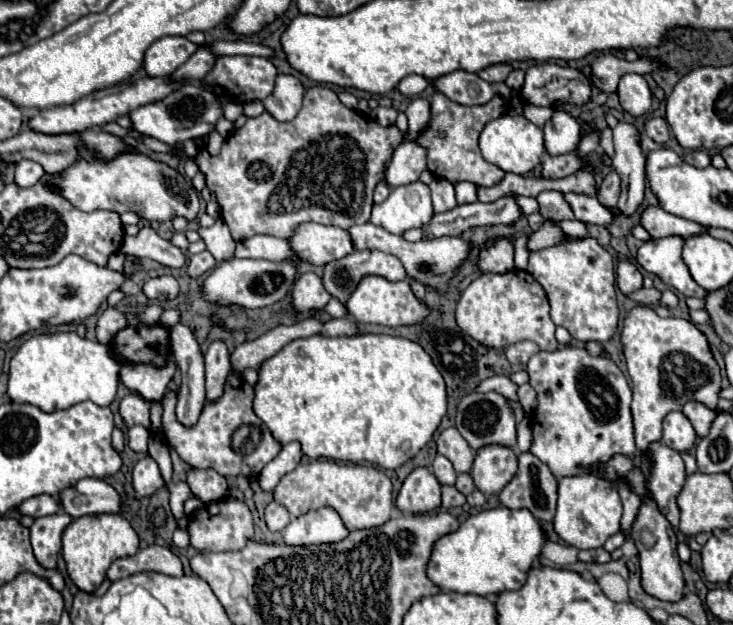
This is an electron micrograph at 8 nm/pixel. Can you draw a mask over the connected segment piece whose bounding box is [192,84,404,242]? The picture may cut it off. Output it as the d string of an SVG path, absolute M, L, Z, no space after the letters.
M312 86L306 90L304 94L304 104L300 108L300 112L296 114L294 120L290 122L278 122L272 114L268 112L262 112L260 116L256 118L248 118L246 124L242 128L238 128L232 136L228 136L222 144L222 150L220 154L216 156L210 156L210 152L206 148L200 148L198 154L192 158L196 164L198 164L198 170L204 174L206 178L206 186L216 194L216 200L220 204L220 214L222 214L222 220L228 224L230 228L230 234L236 242L240 240L246 240L250 236L256 236L256 234L268 234L268 236L276 236L276 238L288 238L292 234L292 228L300 222L316 222L316 224L330 224L330 226L338 226L338 228L350 228L354 224L364 224L370 220L370 212L372 212L372 206L374 206L374 200L372 200L372 192L374 192L374 184L378 184L380 180L384 180L384 170L392 158L392 152L396 150L396 146L402 142L402 132L396 128L396 126L380 126L374 118L370 118L368 114L362 114L358 110L350 110L346 108L336 92L328 86Z

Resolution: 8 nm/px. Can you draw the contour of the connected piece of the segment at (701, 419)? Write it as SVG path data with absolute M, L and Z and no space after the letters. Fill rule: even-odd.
M690 400L688 404L684 404L684 416L692 422L696 434L702 438L702 436L708 434L710 424L716 418L716 412L710 410L710 408L706 408L704 404L700 404L696 400Z

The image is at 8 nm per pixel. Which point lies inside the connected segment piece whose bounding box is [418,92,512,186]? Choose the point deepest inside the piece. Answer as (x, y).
(452, 140)

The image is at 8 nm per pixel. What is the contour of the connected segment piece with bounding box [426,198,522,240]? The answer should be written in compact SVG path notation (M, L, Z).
M498 198L496 202L482 204L466 204L456 206L444 214L434 214L428 222L426 240L436 240L442 236L460 236L468 232L474 226L486 226L486 224L512 224L522 216L520 208L512 198Z

